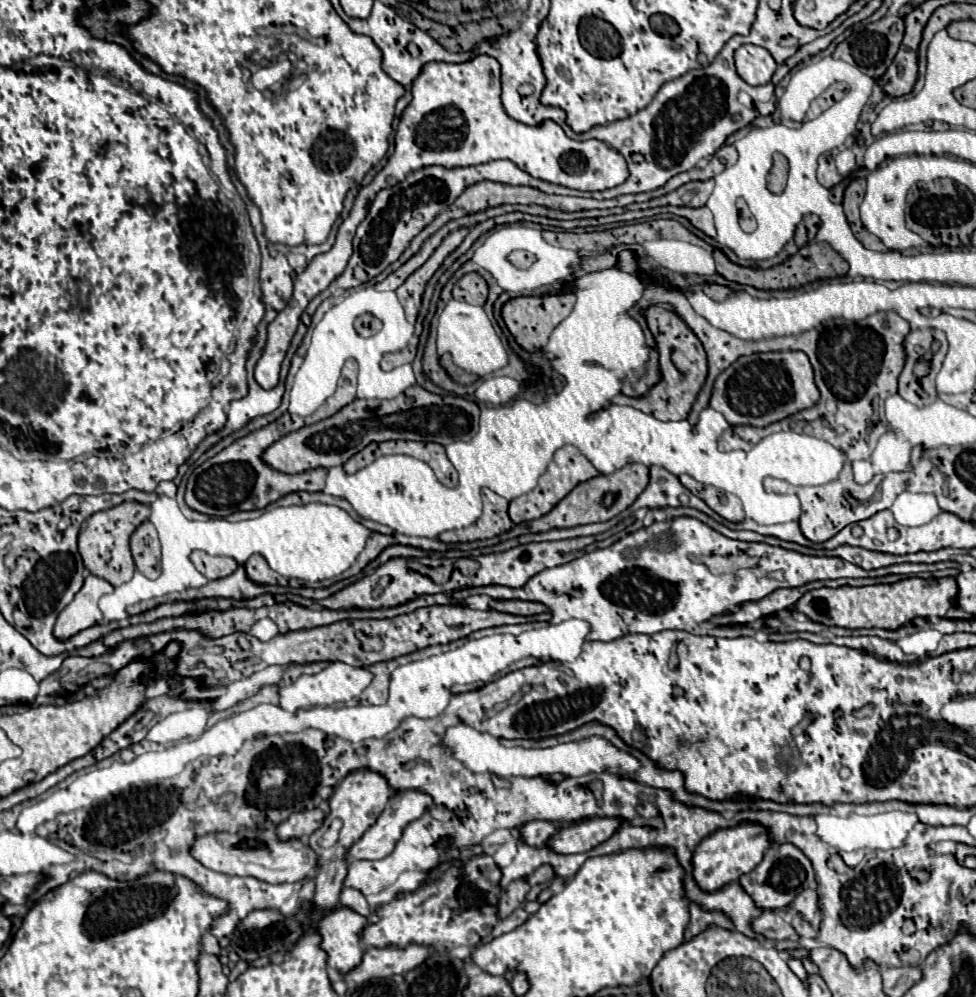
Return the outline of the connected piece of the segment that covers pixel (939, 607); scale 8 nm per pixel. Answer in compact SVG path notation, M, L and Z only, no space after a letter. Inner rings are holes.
M910 577L894 585L814 589L814 591L808 591L794 605L794 609L808 615L812 621L818 621L824 625L838 625L838 627L848 627L848 629L880 627L880 629L896 631L904 625L910 625L916 617L922 617L922 619L946 617L946 613L956 605L956 591L958 587L956 587L954 577L944 577L944 579Z

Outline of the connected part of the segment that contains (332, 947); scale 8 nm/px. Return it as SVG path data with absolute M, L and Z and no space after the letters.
M338 907L316 923L322 935L322 949L328 953L328 965L342 975L360 965L360 959L364 955L360 935L366 925L366 917L346 907Z

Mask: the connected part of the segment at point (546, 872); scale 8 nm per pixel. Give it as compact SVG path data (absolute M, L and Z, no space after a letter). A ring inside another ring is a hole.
M542 865L542 867L538 867L538 869L528 877L528 883L530 883L532 887L534 887L534 885L544 885L544 883L548 883L552 877L554 877L552 867L550 867L550 865Z

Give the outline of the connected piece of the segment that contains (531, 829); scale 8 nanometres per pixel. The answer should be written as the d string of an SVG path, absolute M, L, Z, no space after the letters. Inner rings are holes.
M530 821L520 827L520 841L530 847L542 847L550 835L554 835L556 825L548 821Z

